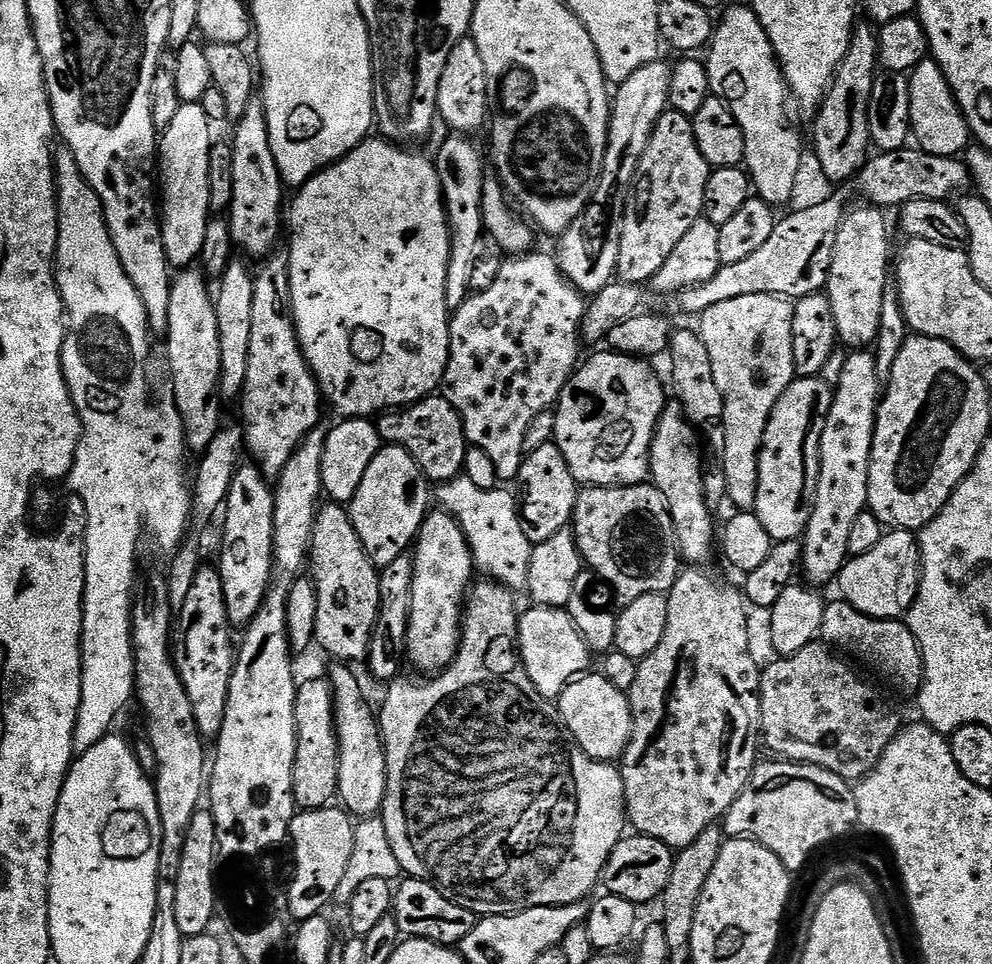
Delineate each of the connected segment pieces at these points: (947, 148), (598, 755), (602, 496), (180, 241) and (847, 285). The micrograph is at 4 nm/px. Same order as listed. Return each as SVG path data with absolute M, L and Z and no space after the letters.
M934 59L921 62L908 76L910 82L910 122L912 136L920 151L939 156L959 157L969 147L973 134L968 129L964 112L958 106L954 90Z
M599 674L577 676L558 698L560 719L576 745L595 760L619 761L632 737L632 702L629 693L618 690Z
M651 483L630 484L627 486L584 486L576 493L576 505L574 506L574 514L571 522L572 533L576 535L576 545L580 551L581 561L585 565L588 564L616 591L617 605L623 606L634 602L634 598L642 598L642 594L654 594L655 592L663 592L667 594L674 586L674 582L682 571L682 559L679 546L676 544L674 520L671 518L666 498L653 487Z
M181 103L174 122L163 132L158 140L158 184L162 189L162 242L166 246L166 258L173 269L183 270L200 260L200 251L206 242L206 226L212 212L210 202L210 154L214 137L213 121L200 104Z
M863 206L847 213L844 218L844 225L838 230L838 238L834 242L834 258L830 262L830 274L828 275L828 287L826 294L830 298L830 308L834 310L836 322L836 335L841 345L849 344L847 347L852 350L864 350L875 345L878 338L878 322L882 322L882 298L890 286L890 264L888 268L888 224L884 221L885 213L875 206Z

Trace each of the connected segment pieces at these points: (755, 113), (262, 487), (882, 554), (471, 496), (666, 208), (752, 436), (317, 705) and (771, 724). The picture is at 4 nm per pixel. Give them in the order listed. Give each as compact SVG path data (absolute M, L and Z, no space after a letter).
M750 6L726 8L706 49L711 95L725 100L738 126L742 126L742 138L746 142L744 164L755 195L770 205L779 206L796 192L796 179L804 160L804 140L788 117L788 84L756 11Z
M241 463L233 474L224 500L224 537L220 540L222 590L226 594L228 620L234 626L247 626L258 614L272 584L274 566L274 506L276 494L269 477L255 463Z
M888 530L885 531L884 536L878 542L878 546L874 546L874 550L866 550L866 554L853 556L844 565L838 577L839 595L850 606L854 606L854 610L858 610L870 618L875 620L899 620L916 601L916 591L920 588L920 569L920 541L917 533Z
M461 474L448 483L439 485L438 504L440 500L439 507L460 523L472 551L473 565L479 571L481 568L485 577L495 580L497 584L505 584L516 597L517 609L524 610L530 604L528 591L534 545L526 538L526 534L522 534L517 497L502 489L503 487L497 486L482 490L482 486L474 486L468 476Z
M669 110L658 118L650 142L640 159L634 191L627 201L622 226L620 257L616 276L641 286L655 281L662 266L674 254L674 246L686 238L686 230L704 216L706 182L710 169L692 129L692 121L681 112Z
M767 292L766 294L746 294L746 298L730 298L730 302L718 302L718 306L710 306L710 310L706 310L705 312L700 313L698 317L698 331L700 337L702 338L702 342L706 342L706 350L710 350L710 362L714 366L714 378L718 382L718 386L722 390L722 394L724 395L724 418L722 421L722 427L724 427L724 465L722 465L722 471L724 473L724 477L726 478L726 490L728 491L726 500L730 505L733 504L733 509L736 510L752 510L756 507L756 495L758 494L758 461L760 460L760 445L764 443L764 431L766 430L766 426L768 425L768 419L770 418L770 414L774 410L774 406L778 402L778 398L782 398L782 394L788 387L791 386L792 381L797 379L796 367L794 366L794 338L792 337L792 323L794 322L794 303L789 297L786 296L775 296L774 294L770 294Z
M327 679L308 680L296 690L294 790L301 809L327 808L337 799L340 747L336 741L336 700Z
M813 642L808 644L802 650L798 650L798 654L793 656L781 656L769 668L763 669L760 674L760 730L762 733L762 744L773 752L773 757L779 758L784 762L795 762L798 764L813 764L819 768L830 770L834 774L838 774L838 778L849 782L859 782L865 776L869 776L878 766L878 762L882 758L882 754L886 754L886 748L890 746L890 742L894 742L894 738L900 733L902 721L900 716L847 664L847 659L841 658L829 645L823 642Z

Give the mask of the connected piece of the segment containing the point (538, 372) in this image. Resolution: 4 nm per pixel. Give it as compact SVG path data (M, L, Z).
M533 250L505 261L496 272L497 280L481 292L473 291L451 317L452 341L442 394L459 410L469 445L486 450L501 481L507 482L515 481L520 475L530 422L534 422L540 412L555 409L562 390L581 363L580 344L589 301L562 274L560 261L553 253L551 256L548 252Z

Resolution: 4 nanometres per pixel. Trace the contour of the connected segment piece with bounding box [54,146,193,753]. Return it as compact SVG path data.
M60 146L55 149L54 152L54 167L56 170L56 204L60 208L60 241L56 247L56 284L60 287L60 297L64 300L64 311L66 313L66 335L64 338L64 349L62 350L62 366L64 367L64 380L68 384L68 389L72 395L72 401L74 406L80 414L80 420L84 423L84 434L80 437L80 445L76 451L76 461L72 464L72 470L70 473L70 481L72 480L72 488L75 495L84 503L84 513L88 516L88 530L86 533L86 567L84 570L84 621L82 622L82 638L80 639L80 657L82 658L82 702L80 703L80 709L78 710L78 718L76 719L76 725L74 726L74 742L72 743L73 749L77 753L90 750L90 746L98 746L98 742L102 742L102 738L109 735L113 731L112 723L116 720L116 715L123 710L128 704L128 699L131 701L134 696L134 689L136 687L136 650L134 647L134 625L132 623L132 606L134 603L134 589L138 584L138 576L136 580L136 551L140 548L140 535L143 534L144 528L150 535L156 539L156 544L160 548L170 548L170 550L176 550L184 540L185 532L188 530L188 523L192 516L192 497L193 489L190 487L190 470L188 474L188 459L190 459L190 453L188 451L188 444L184 440L184 423L180 417L180 412L175 406L168 406L168 408L159 408L158 405L152 401L152 392L148 389L148 336L150 337L150 327L148 324L148 314L144 309L144 303L142 298L138 294L138 290L134 288L134 282L130 282L130 278L126 274L126 270L122 270L122 262L118 258L118 254L114 250L114 242L110 238L110 230L106 224L106 218L104 217L104 207L102 202L98 198L98 194L94 189L86 182L86 178L80 172L78 166L78 158L74 158L74 154L66 146Z

